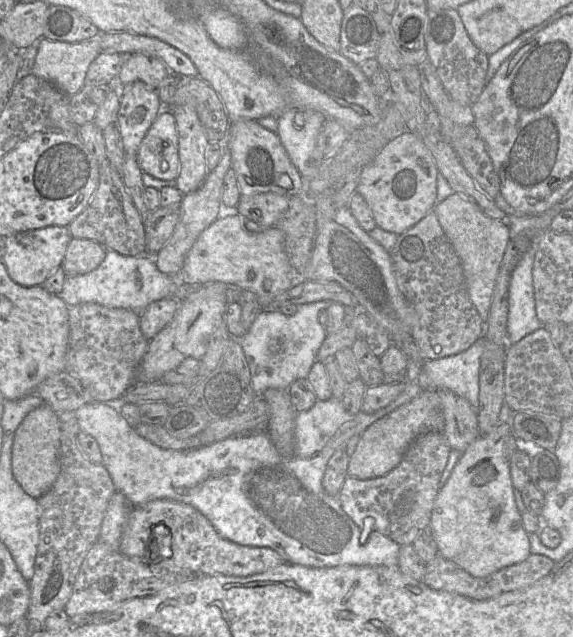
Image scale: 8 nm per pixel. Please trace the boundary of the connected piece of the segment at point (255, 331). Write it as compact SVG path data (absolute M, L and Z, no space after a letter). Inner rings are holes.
M317 301L297 305L293 316L282 314L278 309L262 309L245 335L239 339L246 357L251 385L256 398L262 397L269 388L288 390L297 379L305 379L317 361L317 353L327 337L325 327L319 321L319 313L327 310L332 302Z

